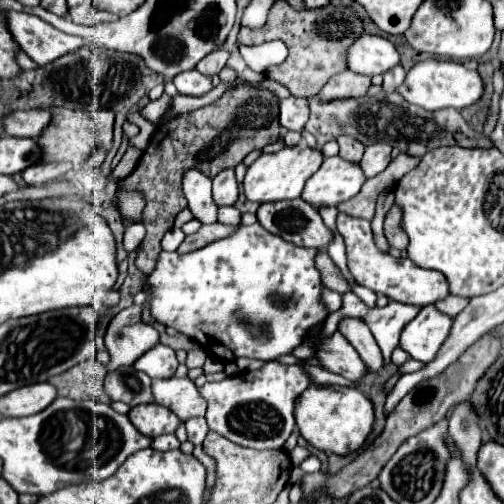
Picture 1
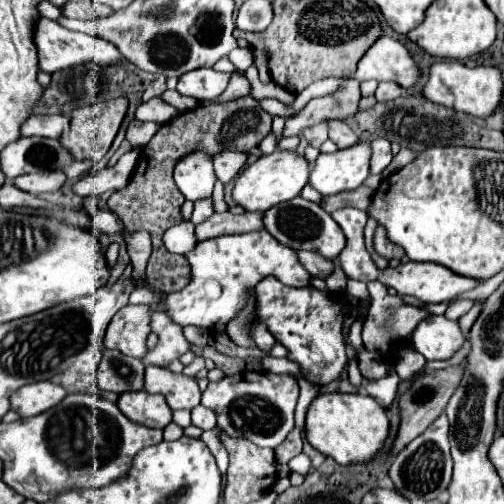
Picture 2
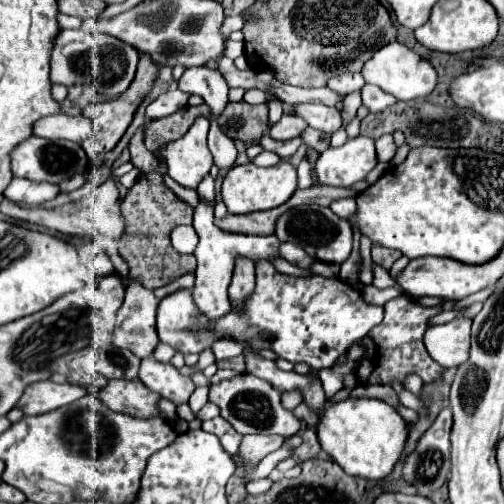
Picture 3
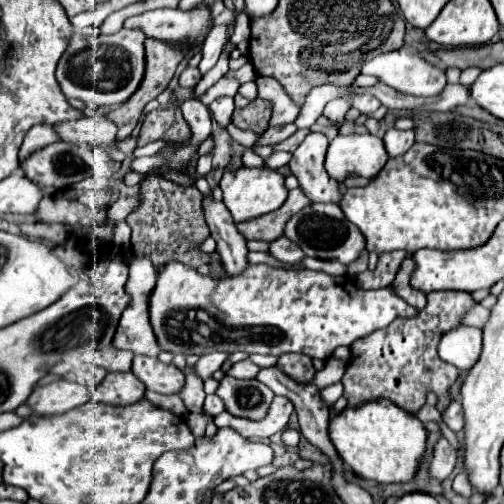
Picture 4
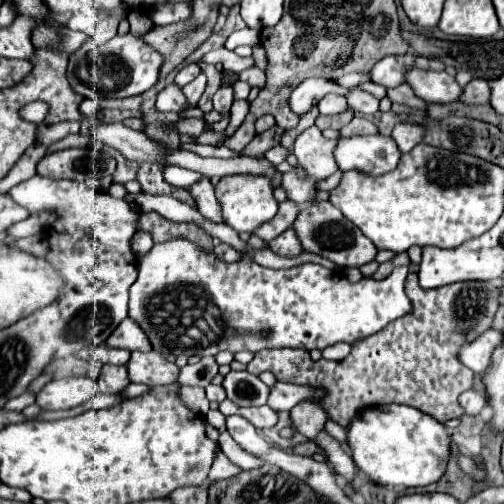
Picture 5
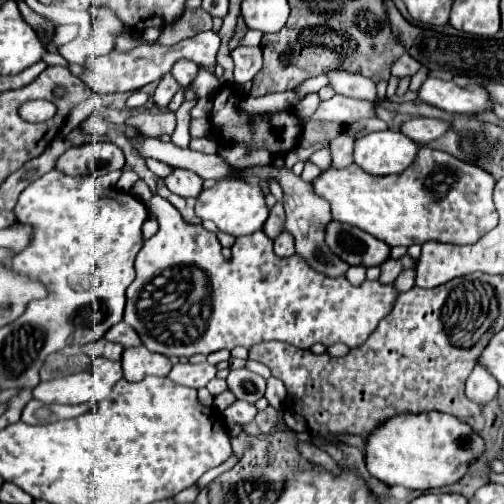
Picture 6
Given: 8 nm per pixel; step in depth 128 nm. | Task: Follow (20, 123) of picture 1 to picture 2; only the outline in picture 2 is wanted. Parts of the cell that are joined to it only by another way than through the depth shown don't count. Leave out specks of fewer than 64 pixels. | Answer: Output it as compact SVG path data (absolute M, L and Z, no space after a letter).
M62 114L52 116L30 116L20 126L22 136L44 136L44 138L60 138L68 128L68 118Z

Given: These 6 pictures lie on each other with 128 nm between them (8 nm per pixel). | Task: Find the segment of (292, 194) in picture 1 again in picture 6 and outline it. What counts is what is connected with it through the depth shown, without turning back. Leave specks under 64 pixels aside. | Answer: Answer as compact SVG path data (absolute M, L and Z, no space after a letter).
M228 178L228 180L218 180L212 188L200 194L200 198L196 200L196 214L202 220L212 220L222 232L228 232L232 236L246 236L256 230L262 230L270 214L270 208L266 206L264 192L258 184L238 178Z

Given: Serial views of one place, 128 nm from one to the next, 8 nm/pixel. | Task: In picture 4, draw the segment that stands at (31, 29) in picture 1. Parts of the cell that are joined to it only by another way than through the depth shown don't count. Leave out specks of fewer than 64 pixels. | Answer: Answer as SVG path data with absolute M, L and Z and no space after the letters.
M124 28L110 36L82 36L74 32L56 68L56 80L60 80L60 90L68 98L78 98L96 106L124 104L136 92L144 78L144 40L146 38L140 30Z

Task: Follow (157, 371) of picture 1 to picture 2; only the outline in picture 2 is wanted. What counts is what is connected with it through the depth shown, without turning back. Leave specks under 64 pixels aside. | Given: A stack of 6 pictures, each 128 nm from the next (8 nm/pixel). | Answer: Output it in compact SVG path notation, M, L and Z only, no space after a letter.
M154 310L152 314L152 330L158 334L158 344L152 354L142 358L144 366L160 366L166 368L172 360L180 358L188 350L188 340L182 334L182 328L174 324L164 310Z

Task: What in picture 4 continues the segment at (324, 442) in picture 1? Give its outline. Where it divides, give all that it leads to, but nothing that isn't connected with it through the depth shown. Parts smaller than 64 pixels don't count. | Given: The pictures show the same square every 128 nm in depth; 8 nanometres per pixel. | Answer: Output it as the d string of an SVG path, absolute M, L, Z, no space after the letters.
M370 400L356 408L344 408L330 420L330 440L346 466L360 478L392 484L410 482L420 466L426 446L422 422L388 400Z

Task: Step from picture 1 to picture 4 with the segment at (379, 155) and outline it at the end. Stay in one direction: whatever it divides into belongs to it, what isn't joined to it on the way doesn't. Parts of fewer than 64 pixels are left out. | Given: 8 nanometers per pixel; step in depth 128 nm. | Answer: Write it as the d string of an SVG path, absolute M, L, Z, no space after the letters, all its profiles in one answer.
M390 128L382 140L388 150L388 156L400 156L400 154L408 152L408 148L414 144L414 132L412 130L402 132L402 130Z

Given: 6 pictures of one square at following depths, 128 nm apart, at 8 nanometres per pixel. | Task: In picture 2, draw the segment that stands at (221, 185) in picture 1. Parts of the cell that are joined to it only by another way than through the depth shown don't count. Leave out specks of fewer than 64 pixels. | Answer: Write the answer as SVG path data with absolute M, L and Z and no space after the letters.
M220 152L214 158L214 170L216 170L216 178L226 186L228 182L232 182L238 172L242 170L246 162L246 154L240 152Z

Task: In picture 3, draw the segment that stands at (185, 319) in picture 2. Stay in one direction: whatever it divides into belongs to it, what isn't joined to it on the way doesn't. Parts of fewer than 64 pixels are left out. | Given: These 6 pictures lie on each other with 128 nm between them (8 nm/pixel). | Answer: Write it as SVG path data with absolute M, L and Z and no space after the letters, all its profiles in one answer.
M200 202L194 208L194 230L200 236L200 242L194 250L194 256L198 260L198 268L196 268L196 282L192 286L192 298L196 308L200 310L202 316L206 316L208 320L216 320L224 314L228 314L230 310L230 302L228 302L228 286L232 280L232 272L234 272L234 262L238 256L244 256L252 262L258 260L272 260L272 258L280 258L280 240L276 240L274 234L270 236L250 236L250 234L230 234L230 232L222 232L218 226L214 226L214 210Z

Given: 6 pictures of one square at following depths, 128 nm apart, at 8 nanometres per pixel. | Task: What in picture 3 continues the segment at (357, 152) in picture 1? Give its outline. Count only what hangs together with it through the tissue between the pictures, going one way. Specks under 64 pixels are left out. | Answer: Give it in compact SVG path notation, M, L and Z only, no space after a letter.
M300 104L300 106L292 106L292 110L300 112L300 116L304 116L312 128L328 134L334 134L342 126L342 118L336 108L328 108L322 104Z

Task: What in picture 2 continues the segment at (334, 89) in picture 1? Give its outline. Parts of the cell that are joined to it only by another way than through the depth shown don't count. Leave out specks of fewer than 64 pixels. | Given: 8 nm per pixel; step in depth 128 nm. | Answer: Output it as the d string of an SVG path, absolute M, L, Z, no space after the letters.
M346 78L334 94L310 100L302 112L288 118L284 126L284 136L298 136L304 128L314 126L322 120L352 116L358 110L360 98L360 80Z

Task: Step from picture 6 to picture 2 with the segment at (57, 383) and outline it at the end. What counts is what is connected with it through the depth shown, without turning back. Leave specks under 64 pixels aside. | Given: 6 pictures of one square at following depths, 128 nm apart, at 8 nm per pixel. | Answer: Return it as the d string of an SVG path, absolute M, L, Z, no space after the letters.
M34 382L16 390L10 400L10 410L18 412L22 418L36 416L56 406L66 398L66 390L52 382Z

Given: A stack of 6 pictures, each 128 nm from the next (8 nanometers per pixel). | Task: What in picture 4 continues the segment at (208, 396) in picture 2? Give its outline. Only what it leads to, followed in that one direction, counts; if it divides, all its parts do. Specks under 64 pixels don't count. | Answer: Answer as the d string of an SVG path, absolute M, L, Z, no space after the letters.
M224 376L216 394L224 400L226 412L238 418L262 420L272 404L272 390L260 380L238 380Z

